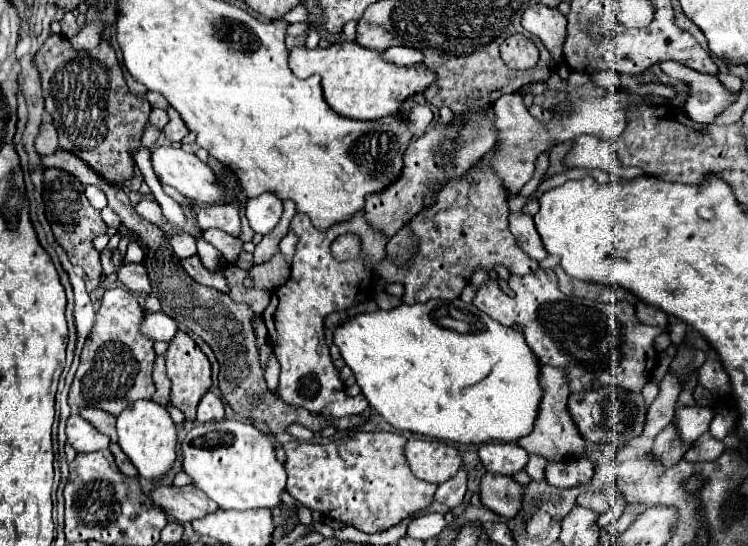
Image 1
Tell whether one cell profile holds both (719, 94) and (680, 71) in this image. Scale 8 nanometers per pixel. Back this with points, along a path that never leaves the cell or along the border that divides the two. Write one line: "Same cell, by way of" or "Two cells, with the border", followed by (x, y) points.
Same cell, by way of (701, 83)

